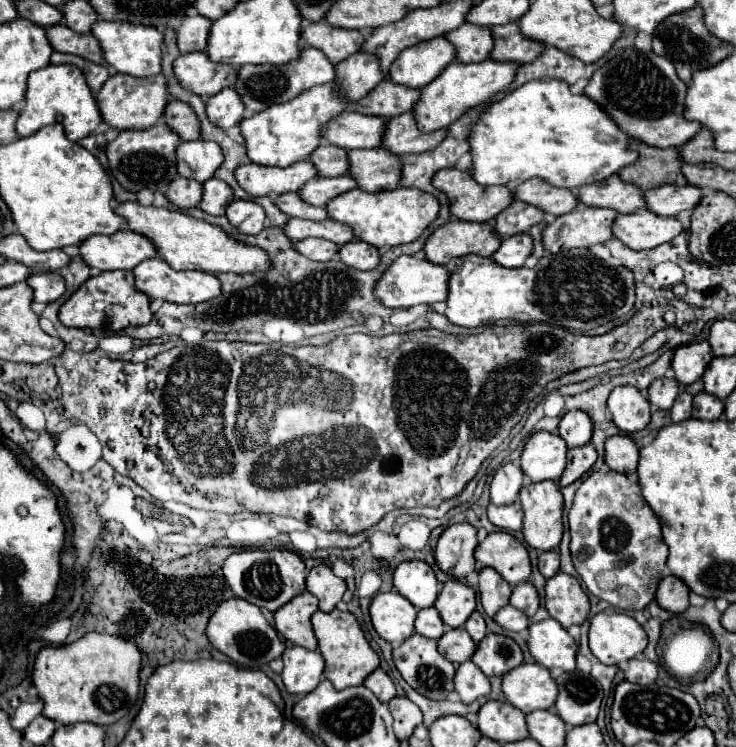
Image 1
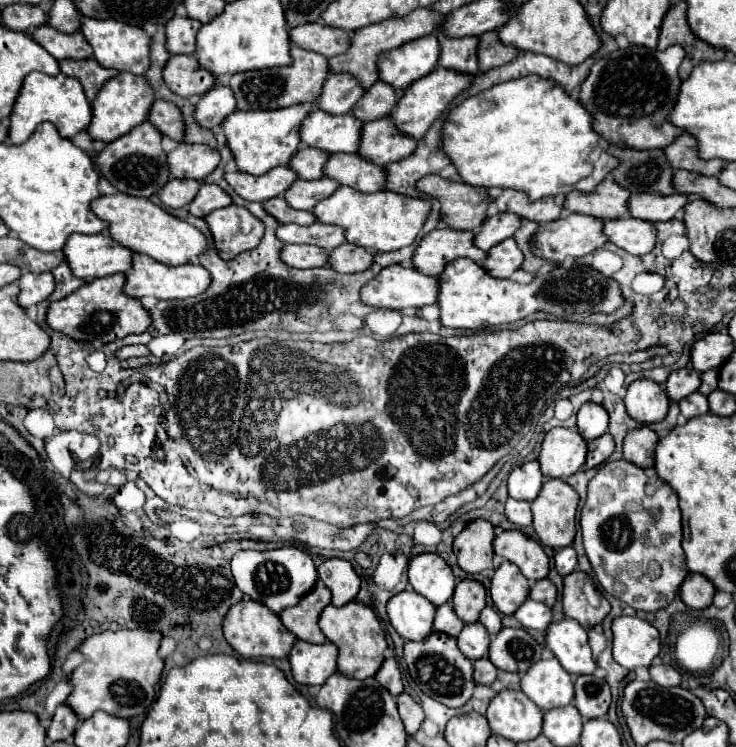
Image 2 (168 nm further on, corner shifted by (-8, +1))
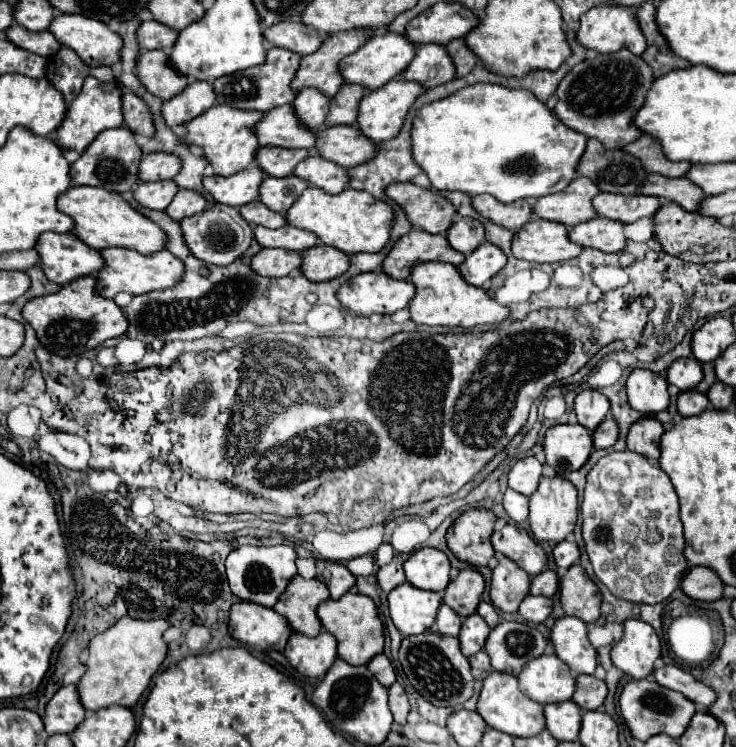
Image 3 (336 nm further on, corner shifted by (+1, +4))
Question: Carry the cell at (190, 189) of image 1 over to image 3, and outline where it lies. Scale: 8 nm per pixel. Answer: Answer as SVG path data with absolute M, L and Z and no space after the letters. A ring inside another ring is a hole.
M149 181L149 183L139 183L137 191L135 191L135 199L149 209L167 209L169 203L173 201L173 197L177 195L179 187L177 183L171 181Z

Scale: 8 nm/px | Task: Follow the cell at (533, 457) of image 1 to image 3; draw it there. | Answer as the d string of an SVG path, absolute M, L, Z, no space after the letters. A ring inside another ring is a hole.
M579 423L553 425L547 429L543 441L545 463L553 467L557 475L577 471L589 459L591 447L591 433Z

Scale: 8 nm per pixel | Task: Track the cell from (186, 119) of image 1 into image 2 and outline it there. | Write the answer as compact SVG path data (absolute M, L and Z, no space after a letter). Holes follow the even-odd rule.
M156 98L148 112L148 122L152 122L164 136L182 142L184 138L184 122L180 118L178 106L172 106L172 102L164 102L162 98Z

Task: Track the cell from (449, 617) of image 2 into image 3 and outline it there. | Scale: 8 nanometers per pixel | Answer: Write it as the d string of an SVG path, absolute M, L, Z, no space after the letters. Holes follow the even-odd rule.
M445 603L439 607L437 621L435 621L435 629L439 633L443 633L443 635L457 635L459 629L461 629L461 623L463 623L463 619L451 607L447 607Z

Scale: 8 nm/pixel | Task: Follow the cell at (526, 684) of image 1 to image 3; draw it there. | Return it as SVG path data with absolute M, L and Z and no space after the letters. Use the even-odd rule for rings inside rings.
M541 655L525 663L517 679L521 691L539 705L563 701L557 697L571 697L575 691L575 679L569 667L557 655Z

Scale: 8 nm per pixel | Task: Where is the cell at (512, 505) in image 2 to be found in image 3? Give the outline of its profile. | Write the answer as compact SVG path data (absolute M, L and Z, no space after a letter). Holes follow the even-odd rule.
M507 489L503 495L503 507L507 511L507 515L515 521L515 523L523 523L529 515L529 499L521 493L515 493L513 489Z

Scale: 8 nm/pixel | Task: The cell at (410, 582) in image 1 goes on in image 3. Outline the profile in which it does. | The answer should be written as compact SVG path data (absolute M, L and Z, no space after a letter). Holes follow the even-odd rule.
M423 547L403 563L405 577L413 587L425 591L443 591L449 583L449 559L443 551Z

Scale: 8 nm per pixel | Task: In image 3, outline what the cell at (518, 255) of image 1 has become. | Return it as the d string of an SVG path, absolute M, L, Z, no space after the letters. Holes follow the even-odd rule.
M485 241L473 253L467 255L459 271L467 279L467 283L481 287L485 281L495 277L505 267L505 263L507 263L505 253L497 245Z

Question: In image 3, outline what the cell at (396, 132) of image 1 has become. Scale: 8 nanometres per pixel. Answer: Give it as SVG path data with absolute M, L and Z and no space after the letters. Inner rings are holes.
M353 125L325 127L317 135L317 153L343 167L355 167L355 163L371 159L371 151L375 151L375 143Z

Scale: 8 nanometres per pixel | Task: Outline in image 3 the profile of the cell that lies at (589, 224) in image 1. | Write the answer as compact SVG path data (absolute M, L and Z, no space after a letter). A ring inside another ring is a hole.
M533 219L513 237L513 255L535 263L563 263L577 257L583 247L567 241L567 227L547 219Z

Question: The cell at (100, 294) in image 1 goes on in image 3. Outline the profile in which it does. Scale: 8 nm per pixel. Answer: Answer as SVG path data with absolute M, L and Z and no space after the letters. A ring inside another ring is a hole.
M81 277L81 279L71 281L69 285L63 285L53 295L31 299L23 307L25 321L31 323L41 345L45 345L51 353L61 355L61 357L81 355L83 351L95 349L107 339L121 337L127 333L129 321L125 313L121 311L121 307L113 299L101 297L95 287L97 287L95 277Z

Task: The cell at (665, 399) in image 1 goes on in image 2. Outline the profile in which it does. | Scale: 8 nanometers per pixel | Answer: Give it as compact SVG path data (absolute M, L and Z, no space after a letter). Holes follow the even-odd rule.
M680 368L680 370L674 370L668 380L666 380L666 394L670 396L670 400L682 400L686 398L688 394L696 392L702 384L702 378L700 378L700 372L694 370L694 368Z

